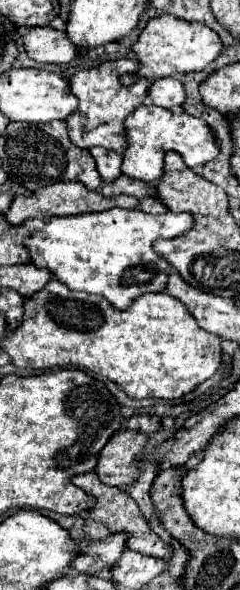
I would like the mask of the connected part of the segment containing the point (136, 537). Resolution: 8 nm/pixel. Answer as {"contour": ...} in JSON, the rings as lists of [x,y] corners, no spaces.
{"contour":[[[88,471],[88,473],[82,473],[82,475],[74,475],[70,481],[72,481],[74,485],[82,487],[88,495],[96,497],[94,507],[88,511],[90,519],[96,521],[96,523],[100,523],[100,525],[104,525],[104,527],[108,527],[110,533],[118,533],[118,531],[126,533],[126,535],[128,535],[128,541],[126,541],[126,543],[128,543],[128,549],[134,549],[134,551],[138,551],[138,553],[142,553],[142,555],[160,557],[160,559],[166,559],[166,555],[170,555],[170,547],[168,547],[166,543],[162,543],[162,541],[150,531],[148,521],[140,515],[138,505],[136,505],[134,499],[130,499],[130,495],[126,495],[122,489],[102,485],[100,479],[98,479],[98,475],[94,475],[94,471]]]}

